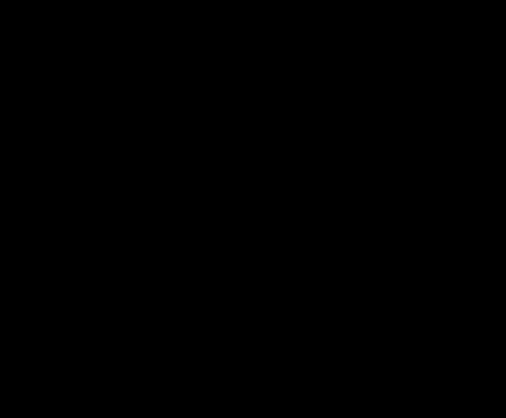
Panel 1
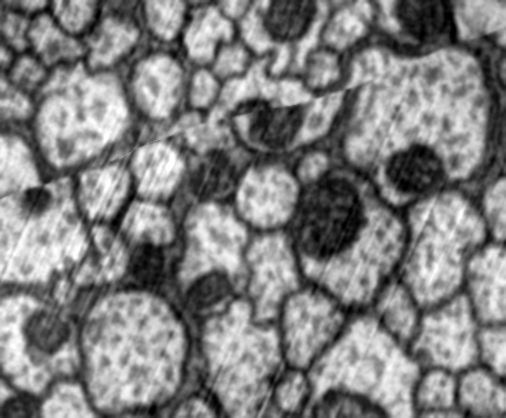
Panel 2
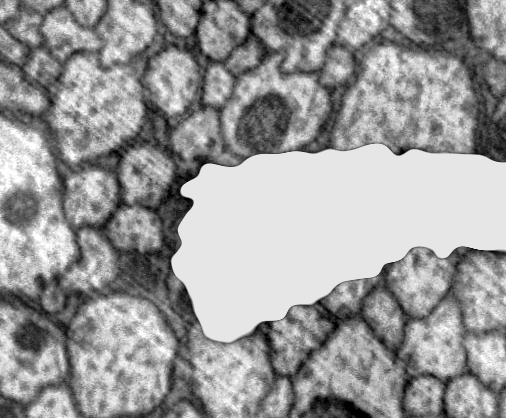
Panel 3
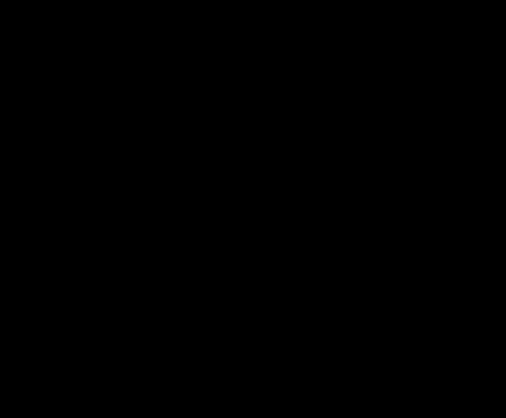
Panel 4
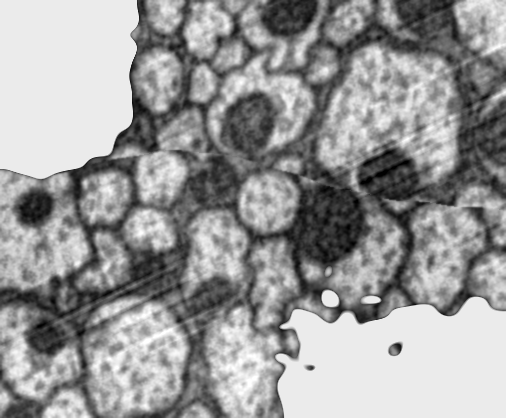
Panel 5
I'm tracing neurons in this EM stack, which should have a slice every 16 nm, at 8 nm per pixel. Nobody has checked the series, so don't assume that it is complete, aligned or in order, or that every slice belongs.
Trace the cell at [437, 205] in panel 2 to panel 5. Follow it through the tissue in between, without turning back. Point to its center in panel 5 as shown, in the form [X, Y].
[447, 234]

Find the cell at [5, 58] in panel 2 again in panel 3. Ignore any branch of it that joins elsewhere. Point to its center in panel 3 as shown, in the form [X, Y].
[12, 50]

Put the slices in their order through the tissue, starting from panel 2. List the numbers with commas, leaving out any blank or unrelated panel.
2, 5, 3

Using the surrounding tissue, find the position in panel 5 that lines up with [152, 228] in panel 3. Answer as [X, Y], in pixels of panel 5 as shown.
[167, 229]

